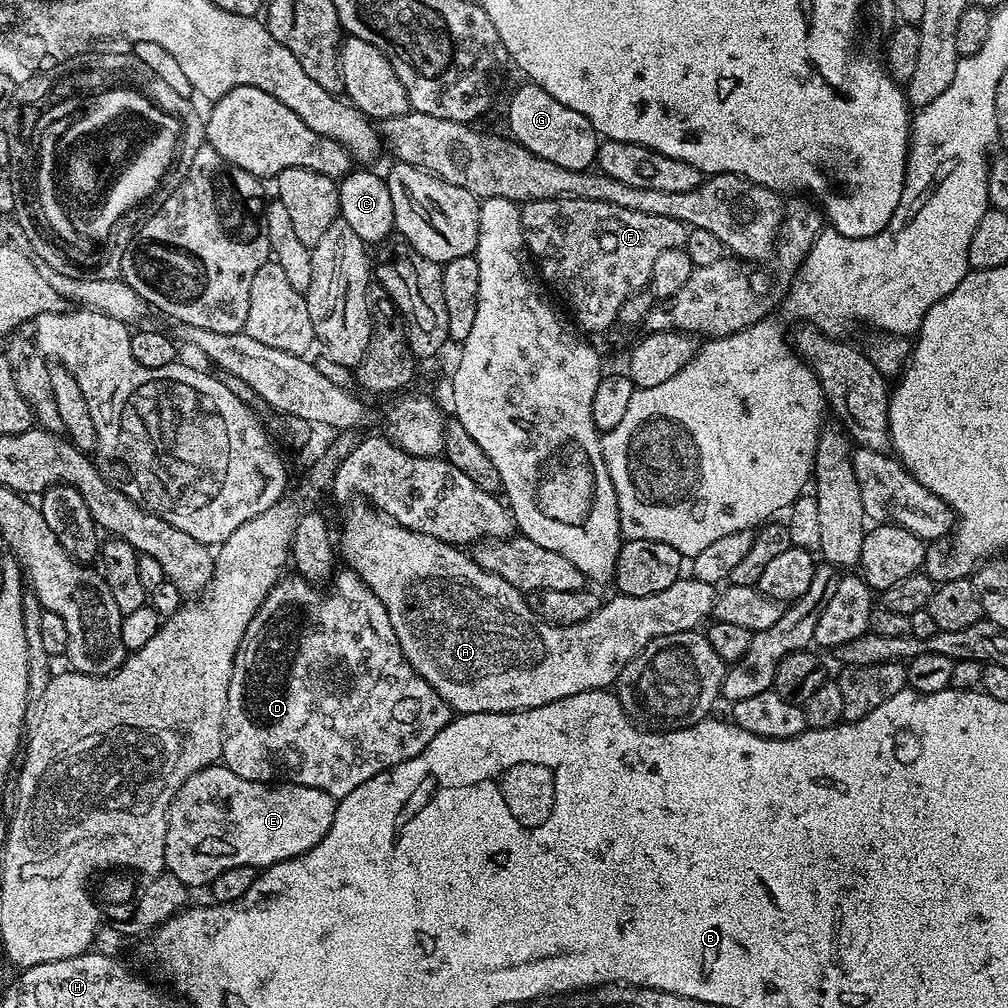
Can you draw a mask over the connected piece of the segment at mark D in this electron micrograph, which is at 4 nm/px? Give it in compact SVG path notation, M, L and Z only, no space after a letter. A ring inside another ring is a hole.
M351 570L343 571L337 571L331 577L332 589L329 592L320 592L324 590L309 584L302 576L285 575L272 587L270 594L254 614L254 618L244 635L244 641L240 643L240 651L236 654L236 661L232 667L232 677L230 678L230 690L228 691L229 705L235 706L234 712L237 714L236 717L234 714L224 726L222 763L234 774L238 774L247 780L261 782L281 780L289 784L310 786L322 790L334 798L339 798L350 794L350 790L358 790L358 786L370 782L370 778L374 778L378 774L388 771L389 768L393 768L396 764L401 764L403 760L408 760L411 756L416 756L422 750L426 750L429 740L421 734L415 724L404 724L404 728L408 728L408 732L404 732L404 728L394 730L392 708L388 708L388 700L392 700L392 692L388 692L388 680L380 680L380 668L384 668L384 660L401 660L404 657L398 638L394 634L394 626L390 626L390 614L386 614L386 606L382 606L380 599L368 589L366 582L362 582L359 574ZM338 662L348 670L350 676L352 690L349 696L342 696L336 692L324 693L324 688L320 685L318 676L323 670L324 664L336 664Z

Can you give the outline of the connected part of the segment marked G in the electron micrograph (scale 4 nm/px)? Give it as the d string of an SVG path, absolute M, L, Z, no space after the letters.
M524 82L524 85L509 98L508 128L512 131L511 139L530 154L572 171L589 171L595 165L596 152L602 143L594 126L590 126L590 122L582 118L578 110L562 106L558 98L550 98L546 90L531 82Z

